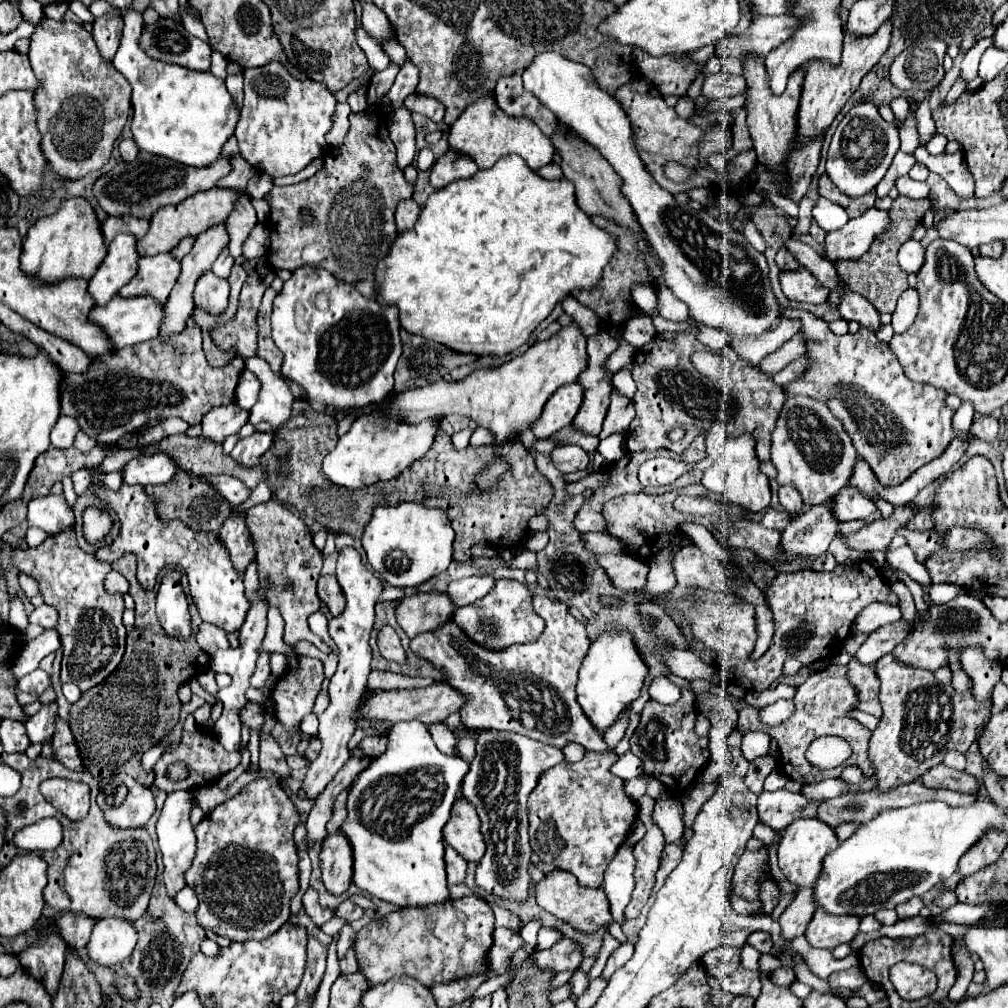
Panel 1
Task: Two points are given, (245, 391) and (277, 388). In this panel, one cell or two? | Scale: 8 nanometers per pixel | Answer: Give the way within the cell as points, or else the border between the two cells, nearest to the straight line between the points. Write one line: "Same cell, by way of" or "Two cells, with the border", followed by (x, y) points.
Two cells, with the border (245, 369), (253, 372), (261, 382), (259, 400), (250, 411)

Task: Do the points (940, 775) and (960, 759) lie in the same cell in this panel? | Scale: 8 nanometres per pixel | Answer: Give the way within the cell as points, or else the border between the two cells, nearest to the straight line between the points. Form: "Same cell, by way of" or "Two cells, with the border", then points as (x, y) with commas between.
Two cells, with the border (943, 763), (948, 768), (953, 768), (955, 771), (964, 771)

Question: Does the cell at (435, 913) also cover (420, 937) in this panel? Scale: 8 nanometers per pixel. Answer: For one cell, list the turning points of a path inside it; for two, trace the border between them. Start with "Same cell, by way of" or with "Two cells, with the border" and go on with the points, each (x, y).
Same cell, by way of (421, 921)

